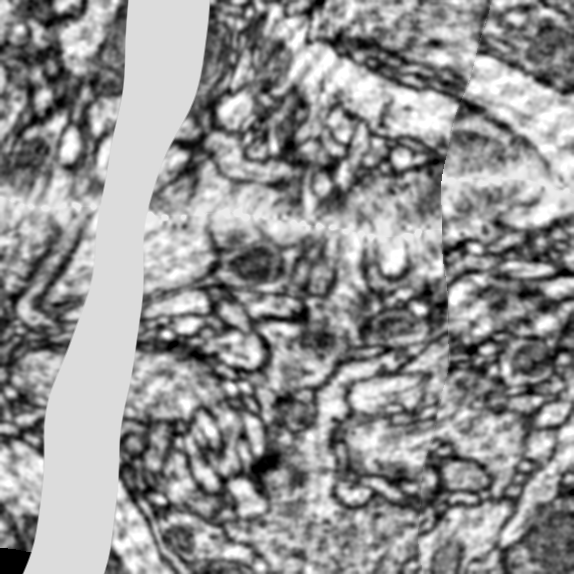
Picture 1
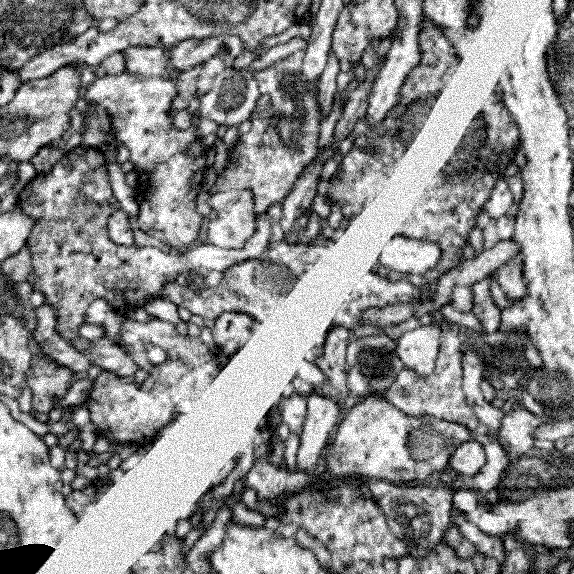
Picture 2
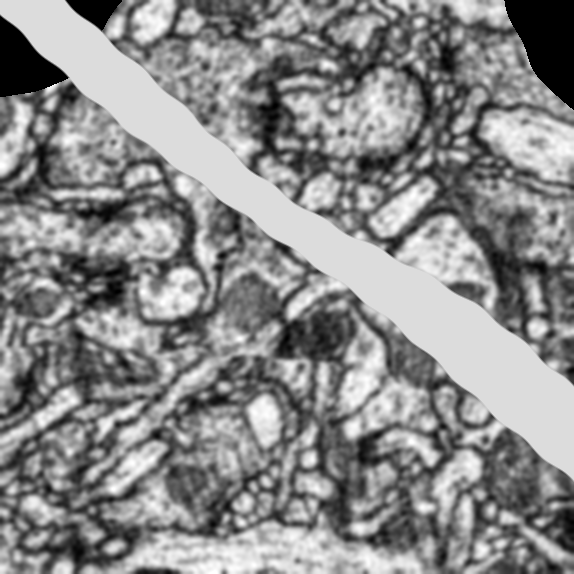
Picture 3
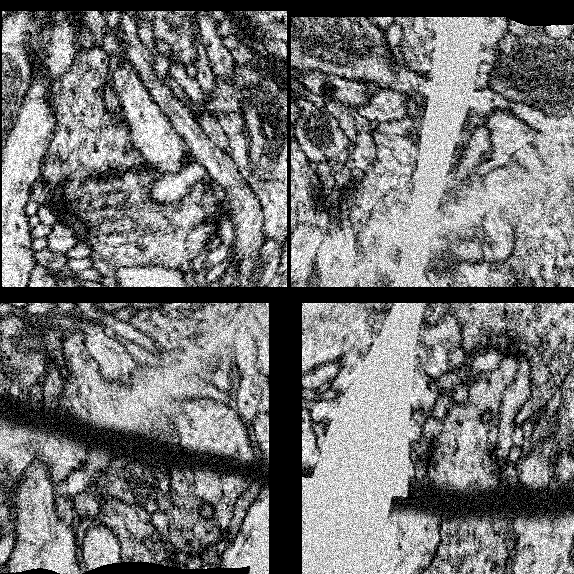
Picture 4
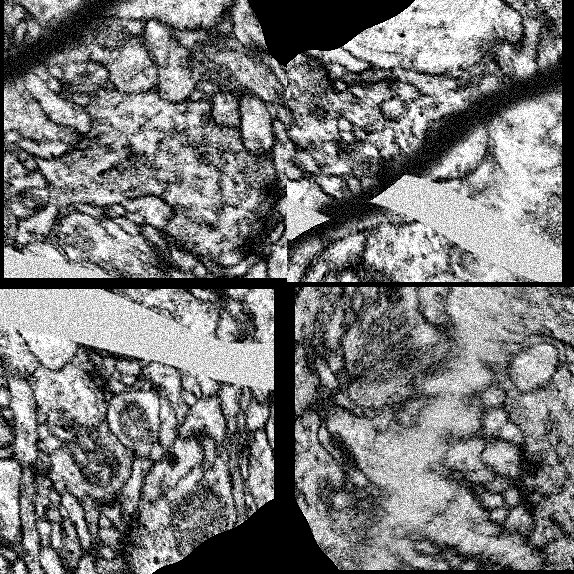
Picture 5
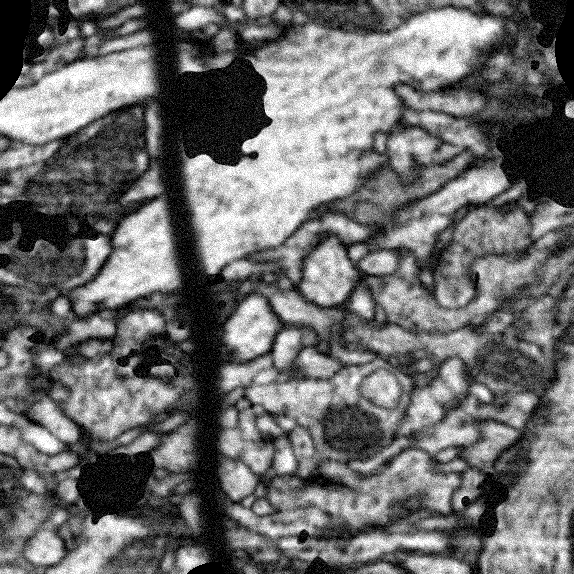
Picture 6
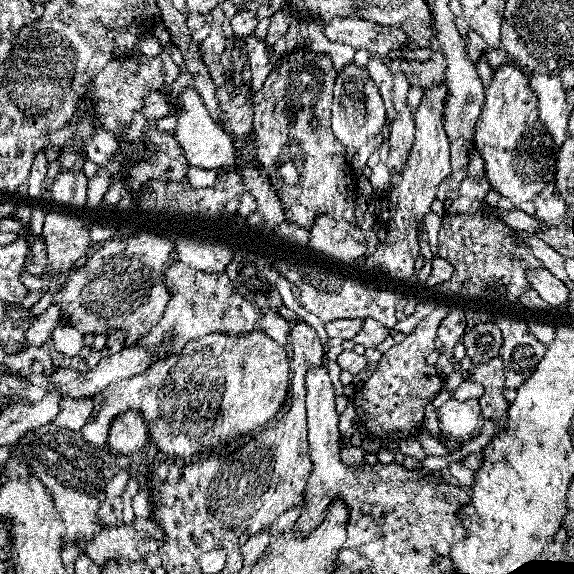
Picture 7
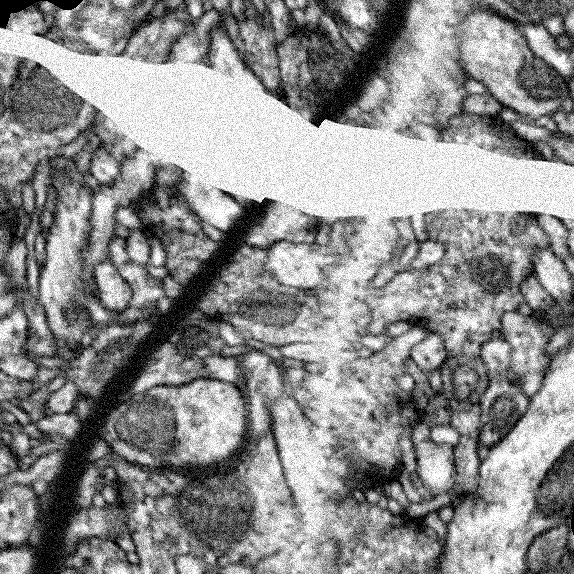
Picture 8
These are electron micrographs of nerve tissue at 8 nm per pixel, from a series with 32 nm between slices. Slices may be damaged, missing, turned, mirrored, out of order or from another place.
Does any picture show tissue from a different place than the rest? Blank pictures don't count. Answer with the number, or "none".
6

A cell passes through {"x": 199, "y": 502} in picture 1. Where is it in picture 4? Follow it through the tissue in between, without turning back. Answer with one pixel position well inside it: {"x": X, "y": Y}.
{"x": 535, "y": 469}

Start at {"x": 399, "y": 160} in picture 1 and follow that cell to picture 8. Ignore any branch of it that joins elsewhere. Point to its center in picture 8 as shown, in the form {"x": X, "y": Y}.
{"x": 139, "y": 249}

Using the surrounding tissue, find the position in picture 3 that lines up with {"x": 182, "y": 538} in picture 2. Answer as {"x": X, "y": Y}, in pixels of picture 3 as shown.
{"x": 459, "y": 84}

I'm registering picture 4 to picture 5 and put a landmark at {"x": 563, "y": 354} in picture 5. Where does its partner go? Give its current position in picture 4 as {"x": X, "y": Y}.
{"x": 190, "y": 280}

